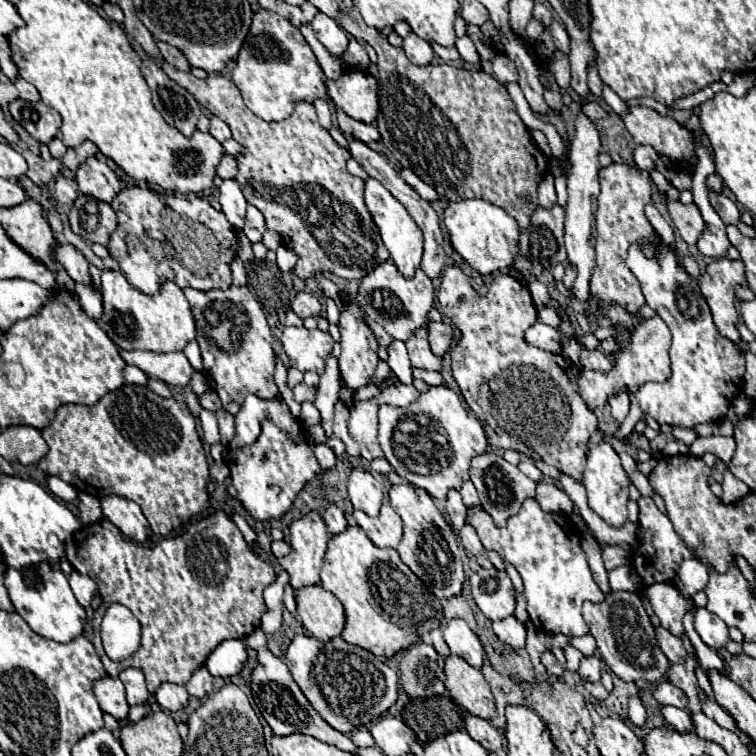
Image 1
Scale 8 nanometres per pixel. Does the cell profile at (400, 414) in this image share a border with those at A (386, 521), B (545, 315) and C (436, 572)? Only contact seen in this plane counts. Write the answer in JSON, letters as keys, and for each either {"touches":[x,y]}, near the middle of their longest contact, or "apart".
{"A":"apart","B":"apart","C":{"touches":[423,488]}}

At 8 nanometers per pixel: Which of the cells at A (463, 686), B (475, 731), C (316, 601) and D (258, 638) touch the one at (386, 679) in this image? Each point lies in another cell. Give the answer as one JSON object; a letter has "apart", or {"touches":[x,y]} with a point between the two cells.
{"A":"apart","B":"apart","C":{"touches":[319,639]},"D":{"touches":[295,681]}}

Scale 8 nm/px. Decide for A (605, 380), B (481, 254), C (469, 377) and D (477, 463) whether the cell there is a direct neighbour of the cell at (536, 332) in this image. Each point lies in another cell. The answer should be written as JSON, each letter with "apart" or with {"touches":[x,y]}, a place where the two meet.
{"A":"apart","B":"apart","C":{"touches":[535,345]},"D":"apart"}

